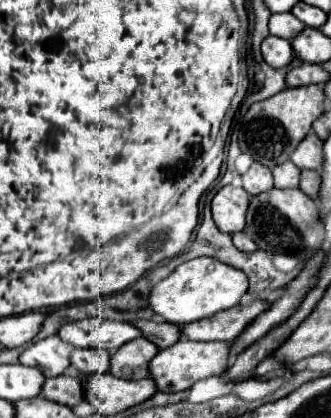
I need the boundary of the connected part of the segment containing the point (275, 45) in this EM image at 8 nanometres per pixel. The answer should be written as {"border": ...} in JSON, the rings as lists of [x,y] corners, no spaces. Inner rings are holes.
{"border":[[[267,36],[261,44],[261,54],[265,62],[273,68],[283,68],[293,60],[293,48],[287,40],[277,36]]]}

